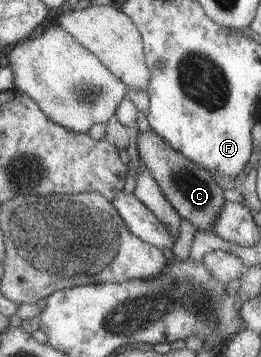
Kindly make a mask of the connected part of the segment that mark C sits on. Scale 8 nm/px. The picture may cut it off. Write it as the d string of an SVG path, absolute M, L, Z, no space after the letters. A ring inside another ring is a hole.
M153 130L139 131L136 146L140 162L157 180L162 194L178 211L182 218L187 218L196 229L212 230L223 204L224 191L214 180L213 174L198 163L188 160L181 152L174 150L161 136Z

